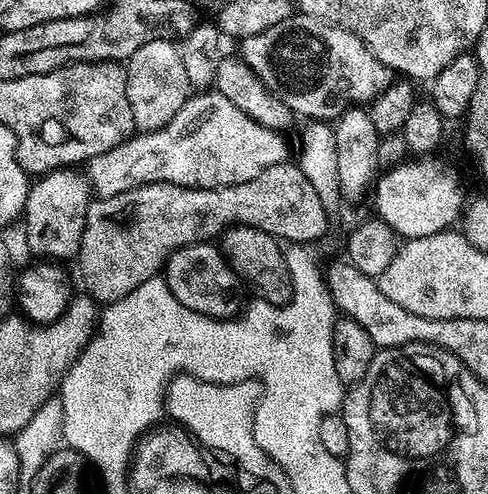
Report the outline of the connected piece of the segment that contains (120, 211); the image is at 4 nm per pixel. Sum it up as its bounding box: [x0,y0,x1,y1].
[78,161,329,305]

